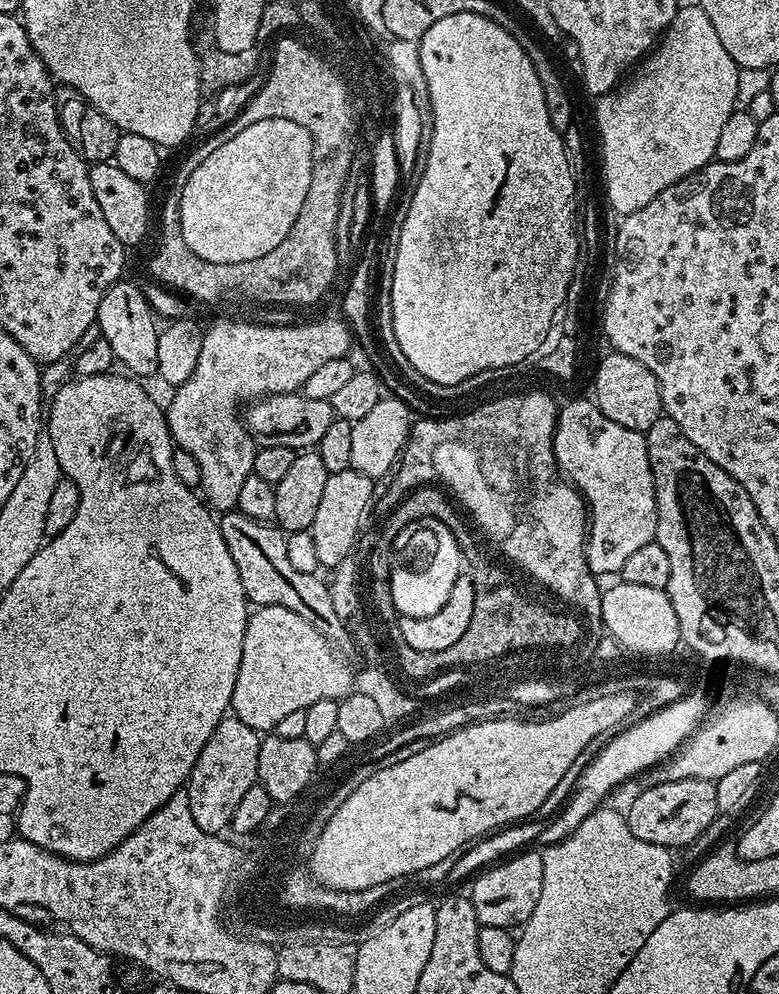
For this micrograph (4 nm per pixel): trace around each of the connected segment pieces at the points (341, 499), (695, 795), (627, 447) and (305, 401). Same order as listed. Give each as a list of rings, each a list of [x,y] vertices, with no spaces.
[[[351,470],[329,475],[326,490],[322,490],[322,503],[318,506],[318,514],[314,514],[314,522],[310,529],[318,562],[325,569],[334,570],[353,555],[352,547],[355,546],[356,535],[360,532],[360,519],[372,500],[372,484],[373,477],[363,476],[362,473]]]
[[[686,778],[661,784],[648,784],[632,800],[626,819],[634,838],[657,844],[669,850],[680,850],[695,842],[714,822],[716,811],[716,785],[711,780]]]
[[[591,399],[572,400],[559,409],[552,445],[561,473],[582,493],[590,513],[590,531],[586,536],[590,570],[600,578],[604,578],[607,572],[619,573],[630,554],[656,539],[656,483],[650,470],[645,433],[626,430],[626,426],[610,422]]]
[[[296,392],[280,396],[265,396],[249,403],[246,408],[248,433],[260,446],[286,446],[297,450],[315,449],[316,443],[326,434],[330,422],[337,419],[331,399],[306,397]]]

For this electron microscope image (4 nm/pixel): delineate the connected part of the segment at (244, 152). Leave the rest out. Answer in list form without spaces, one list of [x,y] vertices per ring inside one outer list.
[[[270,118],[254,122],[254,126],[246,126],[242,134],[218,146],[214,154],[206,154],[202,166],[194,169],[183,181],[184,189],[178,199],[180,237],[193,254],[206,262],[250,262],[254,258],[262,258],[262,254],[270,254],[270,250],[290,234],[290,226],[294,226],[294,218],[298,218],[302,202],[306,202],[313,167],[312,136],[298,126],[298,122]]]

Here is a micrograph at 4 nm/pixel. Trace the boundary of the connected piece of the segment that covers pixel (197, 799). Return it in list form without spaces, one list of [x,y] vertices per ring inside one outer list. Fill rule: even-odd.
[[[228,714],[225,715],[223,720],[218,722],[218,726],[213,730],[212,737],[206,742],[206,746],[202,746],[202,754],[198,754],[198,762],[194,766],[194,770],[188,775],[186,791],[188,793],[188,812],[194,814],[194,822],[198,822],[198,826],[202,826],[204,832],[211,832],[213,834],[223,833],[223,828],[227,829],[232,823],[234,810],[238,810],[238,801],[245,796],[246,790],[250,790],[250,786],[258,783],[258,750],[260,749],[261,739],[261,733],[255,732],[250,726],[246,726],[246,722],[239,720],[235,714]]]

